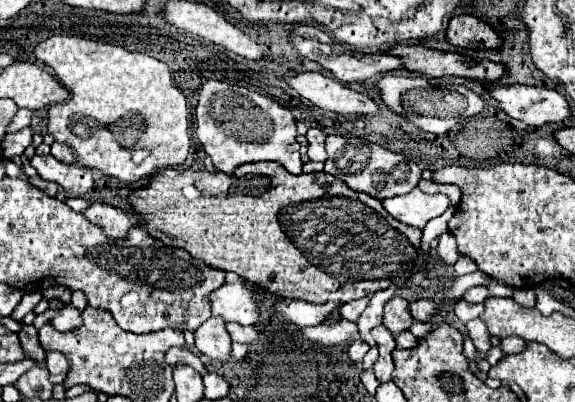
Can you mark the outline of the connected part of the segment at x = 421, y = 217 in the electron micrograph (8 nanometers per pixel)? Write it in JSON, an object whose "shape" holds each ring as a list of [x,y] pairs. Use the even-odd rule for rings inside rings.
{"shape":[[[416,186],[404,196],[384,198],[382,206],[396,220],[414,228],[424,228],[430,218],[440,216],[450,206],[450,200],[446,194],[426,194]]]}

